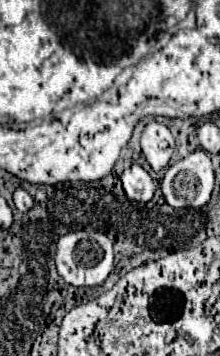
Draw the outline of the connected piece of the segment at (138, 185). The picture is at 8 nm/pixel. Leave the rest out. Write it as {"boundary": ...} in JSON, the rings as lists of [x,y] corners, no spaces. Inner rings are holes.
{"boundary":[[[132,164],[122,172],[122,186],[126,196],[136,202],[150,202],[156,190],[156,182],[140,164]]]}

